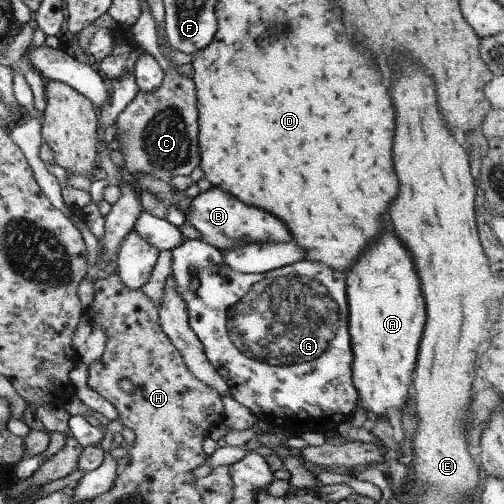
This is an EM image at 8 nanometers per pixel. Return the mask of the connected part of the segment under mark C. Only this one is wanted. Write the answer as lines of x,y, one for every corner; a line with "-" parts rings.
175,51
164,56
172,58
175,66
163,78
162,86
151,93
138,91
134,100
118,115
115,121
117,128
110,133
110,137
113,140
118,140
115,144
120,144
120,152
123,154
125,168
130,174
146,173
168,182
174,176
190,175
192,170
200,164
201,156
199,151
199,112
195,84
191,78
182,77
176,72
178,66
191,63
193,55

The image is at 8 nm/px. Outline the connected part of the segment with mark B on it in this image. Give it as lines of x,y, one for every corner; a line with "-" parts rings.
211,187
192,198
191,209
186,213
186,218
202,234
202,241
214,245
223,254
226,249
240,243
290,242
293,238
280,218
274,218
274,214
262,208
254,208
218,187

